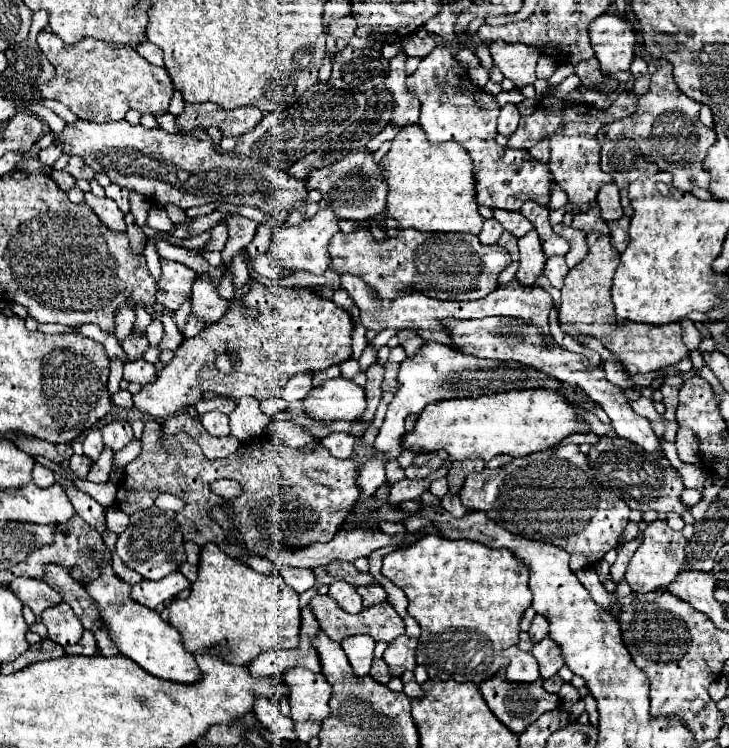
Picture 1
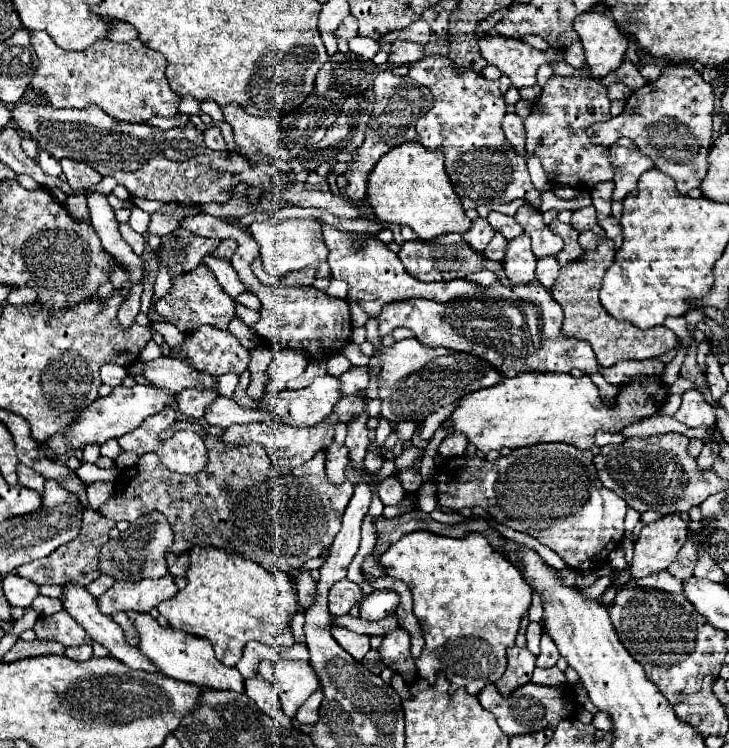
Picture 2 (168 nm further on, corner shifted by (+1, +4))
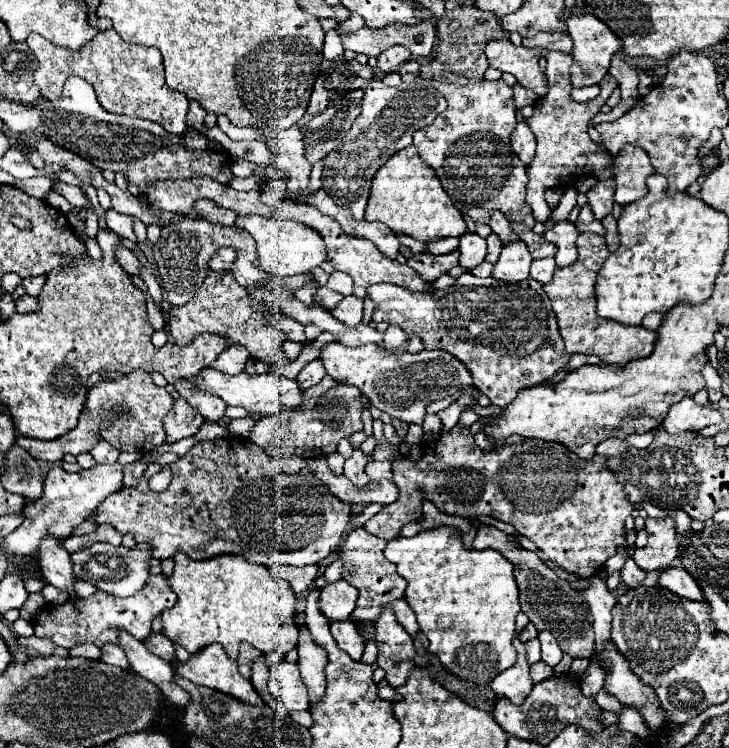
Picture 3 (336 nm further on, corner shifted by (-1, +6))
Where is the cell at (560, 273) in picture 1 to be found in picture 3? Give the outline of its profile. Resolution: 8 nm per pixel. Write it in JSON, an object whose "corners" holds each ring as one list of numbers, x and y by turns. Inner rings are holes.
{"corners":[[551,257,549,259,537,259,537,261,531,263,531,279,545,285,547,281,551,281,555,269,557,269,555,259,551,259]]}

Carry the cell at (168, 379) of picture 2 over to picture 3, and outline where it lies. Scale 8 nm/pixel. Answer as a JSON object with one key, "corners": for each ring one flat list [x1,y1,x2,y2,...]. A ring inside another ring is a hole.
{"corners":[[207,367,207,369,201,369,195,377,191,377,191,381,197,381,197,387,201,391,215,393,227,405,239,405,247,409,249,413,271,415,271,413,281,413,281,411,295,411,301,405,301,389,297,387,297,381,277,375,275,371,269,371,263,375,249,375,245,371,239,375,227,375,227,373]]}

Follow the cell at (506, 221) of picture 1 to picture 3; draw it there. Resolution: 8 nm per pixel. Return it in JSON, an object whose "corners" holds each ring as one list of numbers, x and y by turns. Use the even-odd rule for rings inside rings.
{"corners":[[495,211,493,213,493,217,491,217,491,229,499,235,499,239,501,239,501,243,503,245,507,245,507,243,513,243,513,241,517,241,519,237,515,237,515,233,511,231,511,227,509,227,509,221,505,219,505,215,501,213,501,211]]}

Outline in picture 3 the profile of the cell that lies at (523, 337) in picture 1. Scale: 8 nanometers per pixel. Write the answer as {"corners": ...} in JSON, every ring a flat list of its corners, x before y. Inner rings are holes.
{"corners":[[463,273,451,287,433,293,417,293,389,283,377,283,367,289,367,297,371,297,375,303,373,311,375,323,387,321,391,325,397,325,407,335,417,335,423,341,425,349,437,347,457,357,471,373,473,385,483,395,487,395,489,401,497,407,509,405,509,401,515,399,519,389,547,381,569,361,569,355,563,353,563,343,557,329,557,319,551,311,549,297,545,295,543,285,533,279,507,283,507,281,497,281,493,277,483,279,471,273]]}

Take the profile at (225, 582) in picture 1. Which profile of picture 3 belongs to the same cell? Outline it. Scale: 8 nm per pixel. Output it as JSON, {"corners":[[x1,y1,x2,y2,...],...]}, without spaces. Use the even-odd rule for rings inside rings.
{"corners":[[177,553,173,563,175,567,167,581,177,595,177,603,161,613,161,635,169,637,189,653,199,653,207,645,219,643,231,659,237,659,241,641,251,643,263,653,289,653,295,649,299,635,299,629,293,623,297,605,295,593,285,581,277,581,267,567,253,565,239,555,193,561,185,553]]}

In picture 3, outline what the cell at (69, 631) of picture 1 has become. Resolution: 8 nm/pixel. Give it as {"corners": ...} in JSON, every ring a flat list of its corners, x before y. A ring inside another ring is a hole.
{"corners":[[151,575,149,581,143,585,141,591,137,591,131,597,113,597,103,591,95,591,87,599,77,601,65,601,61,605,47,605,43,611,33,619,35,635,37,637,49,637,59,647,75,647,83,643,93,643,97,647,103,647,105,643,119,645,119,631,131,633,135,639,143,641,151,633,151,623,157,615,161,615,165,609,173,607,177,601,175,593,167,585,167,579,163,575]]}

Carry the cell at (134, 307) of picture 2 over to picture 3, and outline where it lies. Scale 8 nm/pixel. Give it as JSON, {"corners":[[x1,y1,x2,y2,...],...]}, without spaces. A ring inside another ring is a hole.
{"corners":[[121,245,115,249,115,259,129,275,139,275,139,259,133,255,133,251]]}

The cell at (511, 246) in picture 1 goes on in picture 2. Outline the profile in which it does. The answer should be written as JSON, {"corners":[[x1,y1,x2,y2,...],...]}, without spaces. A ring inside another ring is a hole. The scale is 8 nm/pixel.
{"corners":[[495,233,495,235,493,235,493,239,491,239,491,243,489,243,489,245,487,245,487,249,485,249,485,255,487,255,489,259,503,261,505,251,507,251,507,239,503,239,503,235]]}

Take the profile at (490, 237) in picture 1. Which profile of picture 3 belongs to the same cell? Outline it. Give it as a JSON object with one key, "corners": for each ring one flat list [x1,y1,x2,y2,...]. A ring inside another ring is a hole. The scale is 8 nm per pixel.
{"corners":[[465,233,461,235,461,247,459,247,459,265,463,269,473,269,479,263,483,263,487,255,487,245,485,239,479,237,477,233]]}

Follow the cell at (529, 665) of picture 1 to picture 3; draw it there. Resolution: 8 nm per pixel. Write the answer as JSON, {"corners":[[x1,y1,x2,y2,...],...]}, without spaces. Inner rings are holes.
{"corners":[[519,653,517,663,511,669,499,673,489,685,499,697,507,697,511,703,521,705,533,689,533,681,529,677,529,663,527,663,525,653]]}

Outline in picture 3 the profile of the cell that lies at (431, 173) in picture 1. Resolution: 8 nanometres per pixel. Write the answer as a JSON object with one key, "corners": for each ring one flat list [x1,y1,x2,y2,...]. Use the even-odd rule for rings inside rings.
{"corners":[[413,145,395,153,375,173,369,193,369,203,365,209,365,219,385,223,393,233,397,235,403,233,423,243,447,237,461,237,467,231,463,215,441,187,433,169,421,161]]}

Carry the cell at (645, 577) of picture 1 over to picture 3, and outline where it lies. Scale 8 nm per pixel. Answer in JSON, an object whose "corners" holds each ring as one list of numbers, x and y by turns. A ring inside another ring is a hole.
{"corners":[[671,517,663,519,645,519,645,531,647,531,647,545,643,549,633,551,635,563,643,571,653,571,659,567,667,567,677,557,677,533,675,533,675,521]]}

